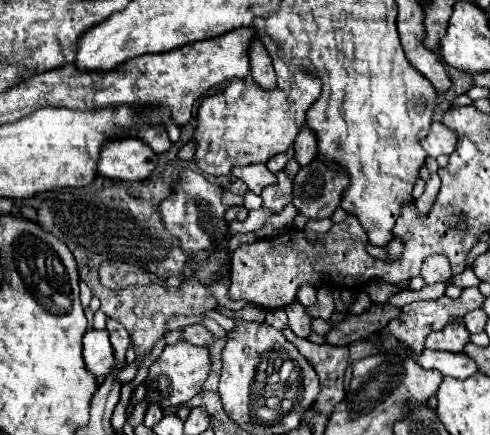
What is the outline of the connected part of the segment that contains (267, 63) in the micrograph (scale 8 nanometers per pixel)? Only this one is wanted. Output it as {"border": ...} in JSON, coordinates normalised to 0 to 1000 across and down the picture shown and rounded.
{"border":[[[522,85],[514,94],[514,108],[510,108],[510,177],[518,186],[527,186],[531,200],[559,200],[563,195],[563,172],[559,172],[559,159],[555,159],[555,136],[547,126],[547,117],[539,113],[535,94]]]}

